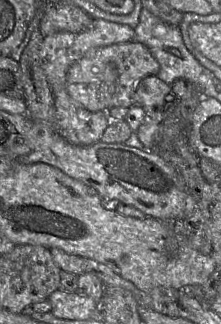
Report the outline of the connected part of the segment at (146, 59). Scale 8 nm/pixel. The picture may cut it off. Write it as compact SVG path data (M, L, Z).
M132 40L109 46L91 49L84 57L71 65L67 72L66 86L69 96L85 109L107 112L112 107L131 107L137 104L136 87L139 81L149 75L157 75L160 65L149 49L142 43Z

